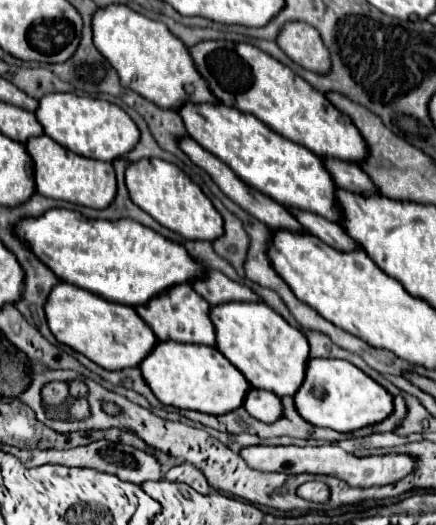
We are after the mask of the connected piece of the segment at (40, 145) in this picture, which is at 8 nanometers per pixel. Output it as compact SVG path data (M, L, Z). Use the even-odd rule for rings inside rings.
M36 136L26 142L26 148L34 160L34 178L36 178L36 192L46 198L66 200L78 206L86 208L108 208L112 200L116 198L116 180L114 180L114 168L110 162L100 162L92 158L78 156L66 148L62 148L58 142L54 142L50 136Z

